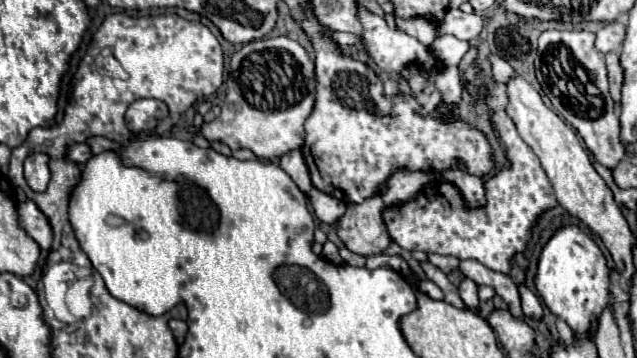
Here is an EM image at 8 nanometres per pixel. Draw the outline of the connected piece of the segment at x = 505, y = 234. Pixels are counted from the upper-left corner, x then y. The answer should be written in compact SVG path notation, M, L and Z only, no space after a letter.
M465 83L469 95L475 101L483 101L489 109L489 121L499 131L499 141L503 145L507 165L487 175L483 181L485 187L485 205L469 209L459 187L449 181L429 183L423 187L415 199L385 207L383 221L389 237L403 249L419 249L425 253L437 255L453 255L459 261L475 259L487 269L509 275L513 257L523 253L527 241L531 237L531 229L535 221L549 209L557 207L557 199L553 195L553 187L531 147L519 137L513 121L505 113L507 107L507 91L503 83L493 83L487 89L475 83Z

